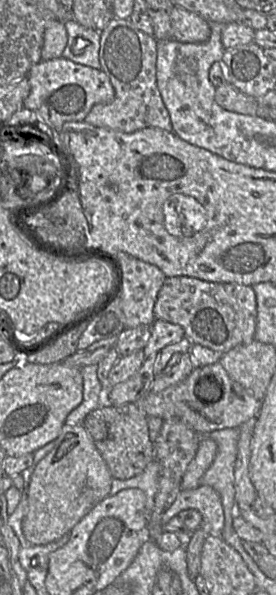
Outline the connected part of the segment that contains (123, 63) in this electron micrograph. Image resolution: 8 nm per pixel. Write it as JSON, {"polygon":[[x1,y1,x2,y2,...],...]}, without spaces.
{"polygon":[[113,18,100,32,99,61,109,78,115,96,110,103,93,106,84,121,90,125,132,133,156,127,172,132,169,112,156,78,157,40,134,27,128,20]]}

